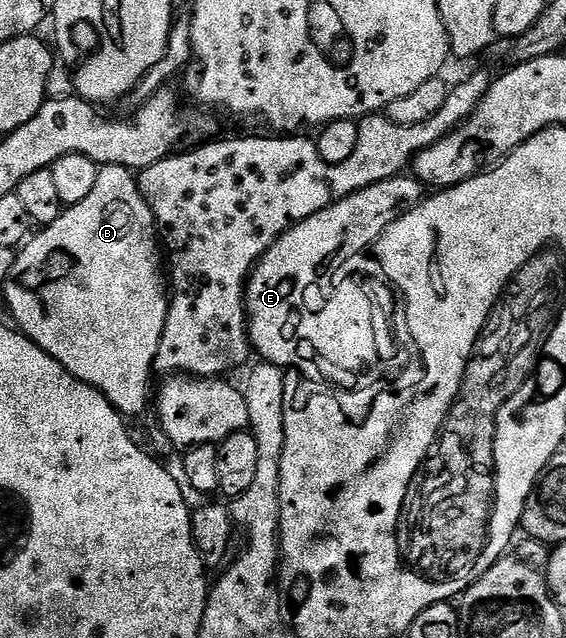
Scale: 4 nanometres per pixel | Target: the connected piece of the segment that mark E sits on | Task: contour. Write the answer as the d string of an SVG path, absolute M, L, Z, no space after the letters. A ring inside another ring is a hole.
M399 175L392 179L384 179L380 183L372 183L372 187L364 187L358 193L348 195L316 211L316 215L290 226L254 266L254 271L246 282L246 320L250 327L250 343L253 352L263 361L289 367L292 363L290 353L294 354L294 349L290 349L290 341L286 341L286 331L294 314L295 305L302 304L302 301L310 301L310 289L318 289L314 281L318 281L322 273L330 273L330 269L334 269L338 261L346 261L350 253L358 253L358 250L369 247L396 218L403 217L420 204L427 193L427 186L423 185L417 177Z

